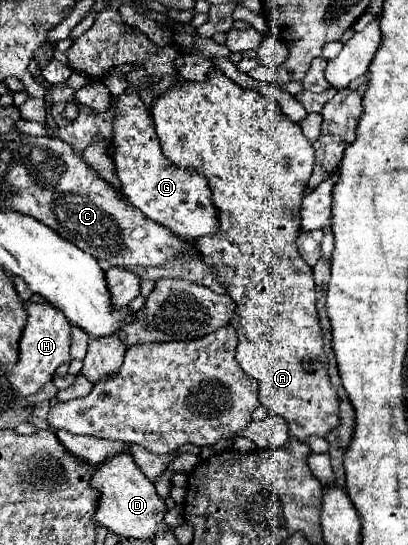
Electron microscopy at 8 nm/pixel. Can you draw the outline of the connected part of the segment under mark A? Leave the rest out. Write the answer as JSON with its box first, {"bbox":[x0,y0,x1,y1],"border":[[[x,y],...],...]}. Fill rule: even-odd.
{"bbox":[151,70,341,440],"border":[[[211,70],[207,74],[207,80],[203,82],[175,82],[165,94],[161,94],[159,98],[155,98],[151,102],[151,114],[157,126],[157,136],[161,140],[163,152],[165,156],[171,158],[171,162],[175,166],[189,166],[195,168],[199,174],[203,174],[209,182],[209,188],[213,192],[213,202],[219,210],[219,220],[221,220],[221,228],[215,236],[205,236],[195,240],[195,248],[197,252],[203,256],[203,262],[215,272],[217,280],[229,290],[229,296],[235,300],[237,310],[233,314],[231,326],[237,330],[239,334],[239,344],[237,344],[237,362],[239,366],[247,372],[247,376],[255,378],[259,384],[259,406],[263,406],[269,416],[281,416],[287,424],[289,424],[289,436],[297,438],[297,440],[307,440],[309,436],[321,436],[327,438],[329,432],[333,428],[339,426],[341,416],[339,416],[339,396],[337,390],[333,388],[333,384],[329,382],[329,364],[323,360],[325,358],[325,346],[323,346],[323,334],[321,334],[321,324],[319,324],[319,316],[317,316],[317,298],[315,298],[315,282],[313,282],[313,272],[311,266],[299,256],[297,246],[295,246],[295,238],[299,236],[299,210],[301,210],[301,200],[303,200],[303,192],[307,188],[307,180],[313,172],[313,146],[311,142],[303,136],[299,124],[295,124],[293,120],[289,120],[277,102],[269,100],[267,96],[255,92],[255,90],[243,90],[241,86],[237,86],[233,80],[229,80],[221,70]]]}

